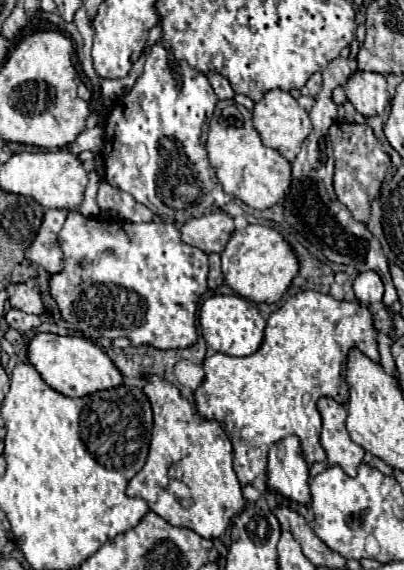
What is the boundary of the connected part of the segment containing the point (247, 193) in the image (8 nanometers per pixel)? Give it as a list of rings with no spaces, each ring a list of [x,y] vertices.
[[[235,100],[217,102],[213,120],[209,124],[207,154],[225,194],[239,198],[251,208],[257,210],[273,208],[291,190],[293,182],[291,164],[281,154],[277,154],[277,150],[269,150],[267,146],[263,146],[257,130],[253,128],[251,112],[237,104]]]

